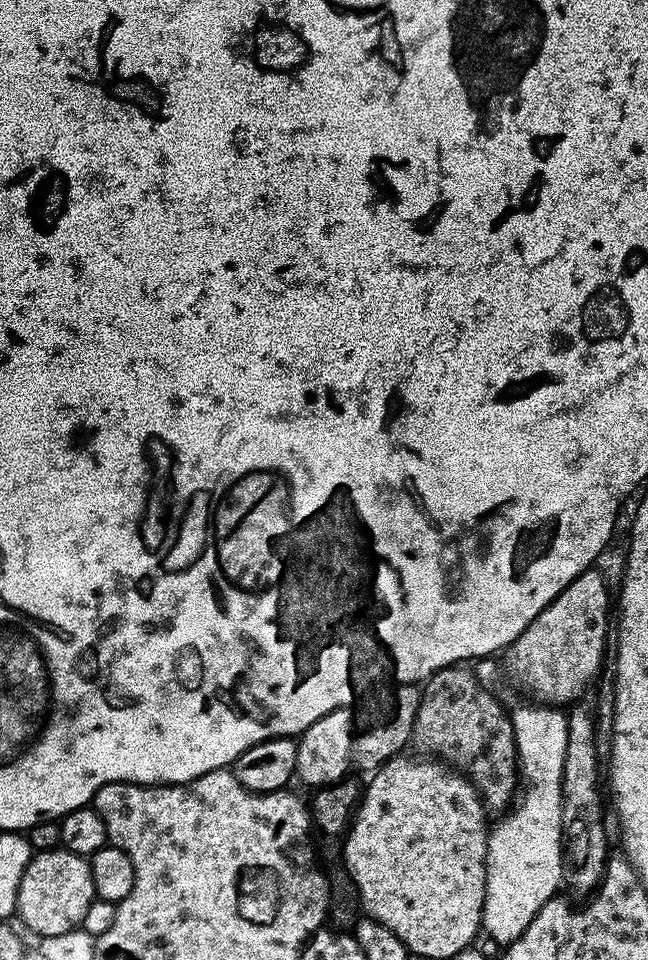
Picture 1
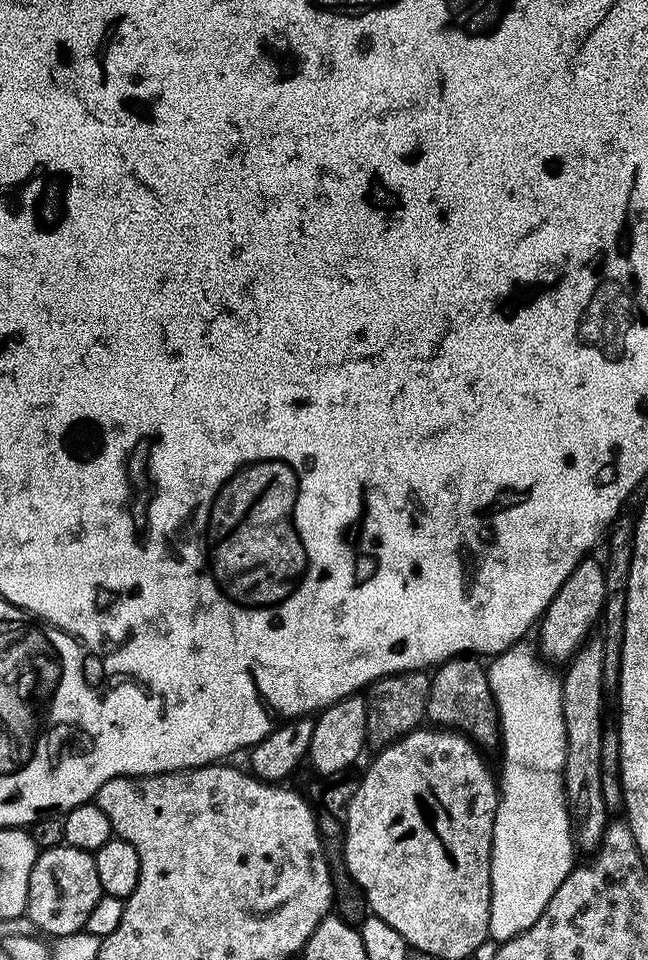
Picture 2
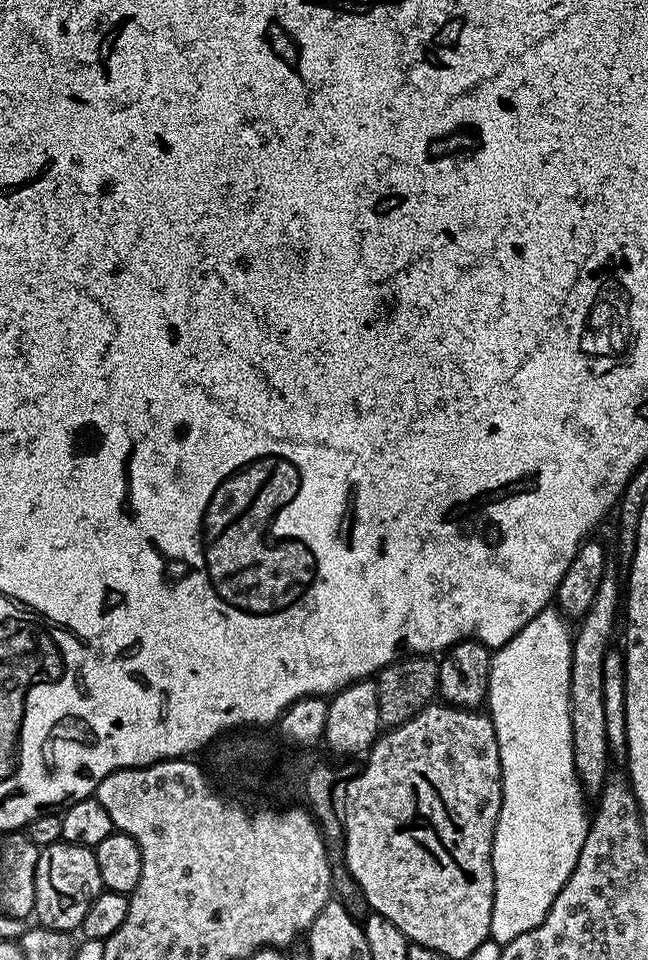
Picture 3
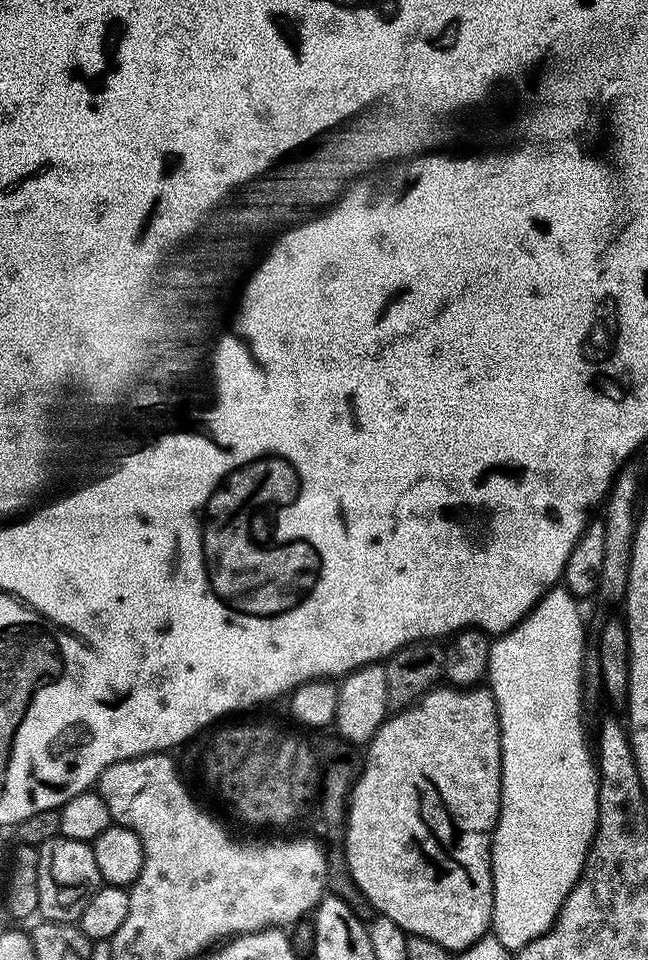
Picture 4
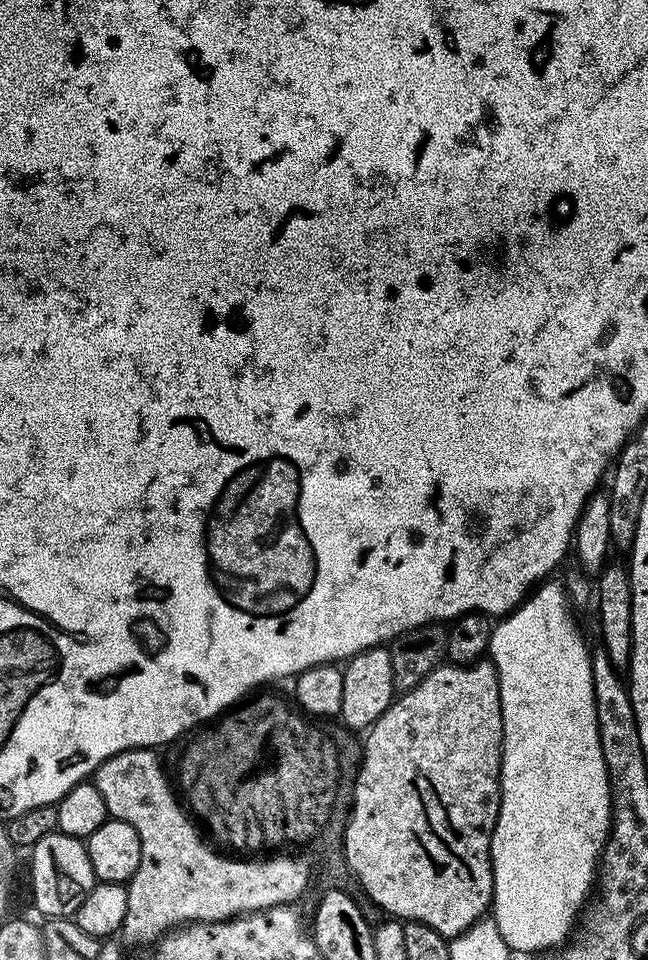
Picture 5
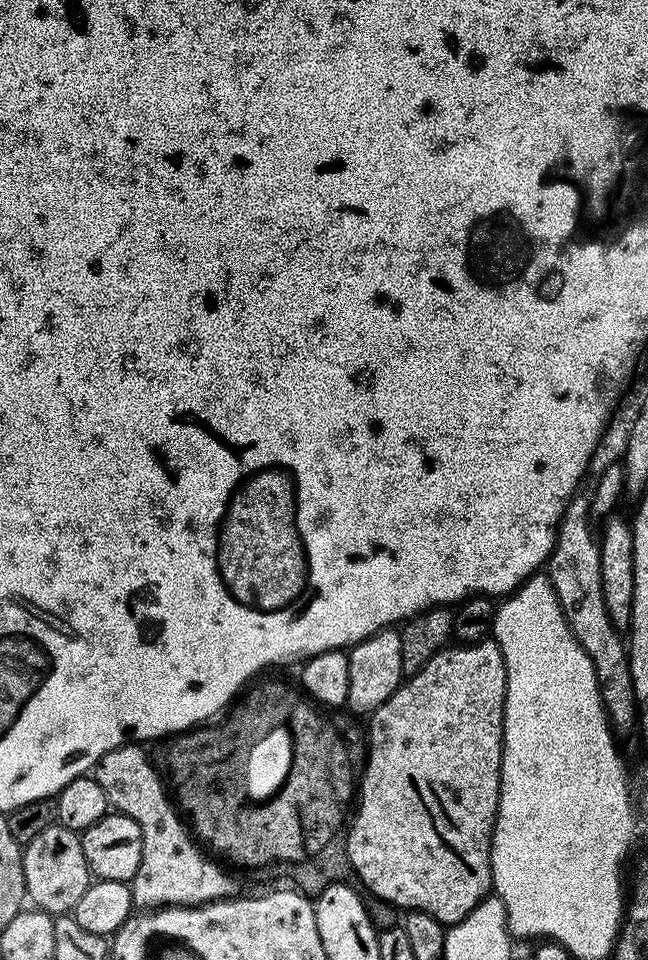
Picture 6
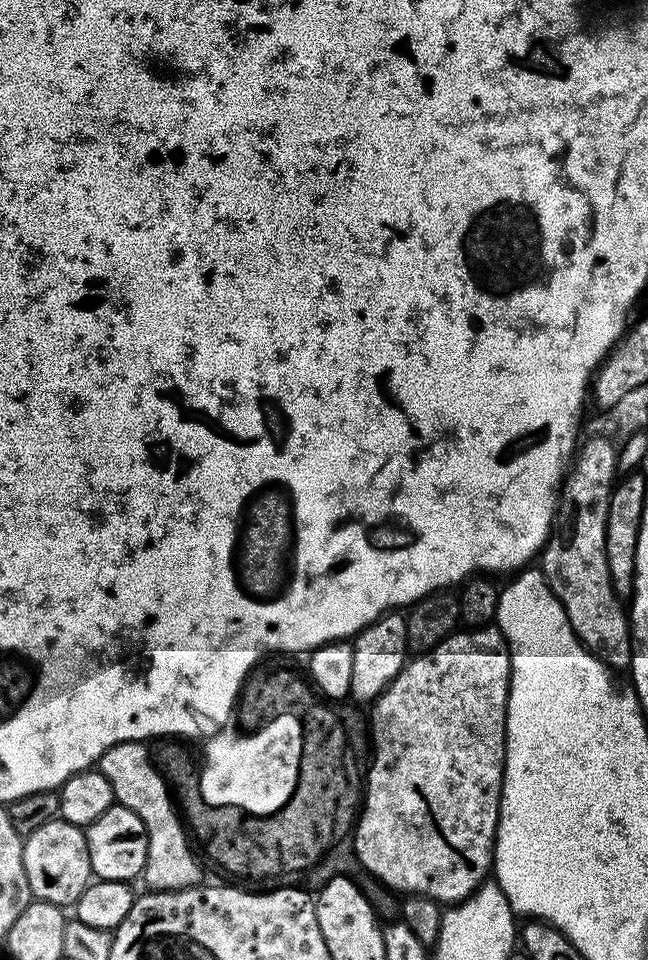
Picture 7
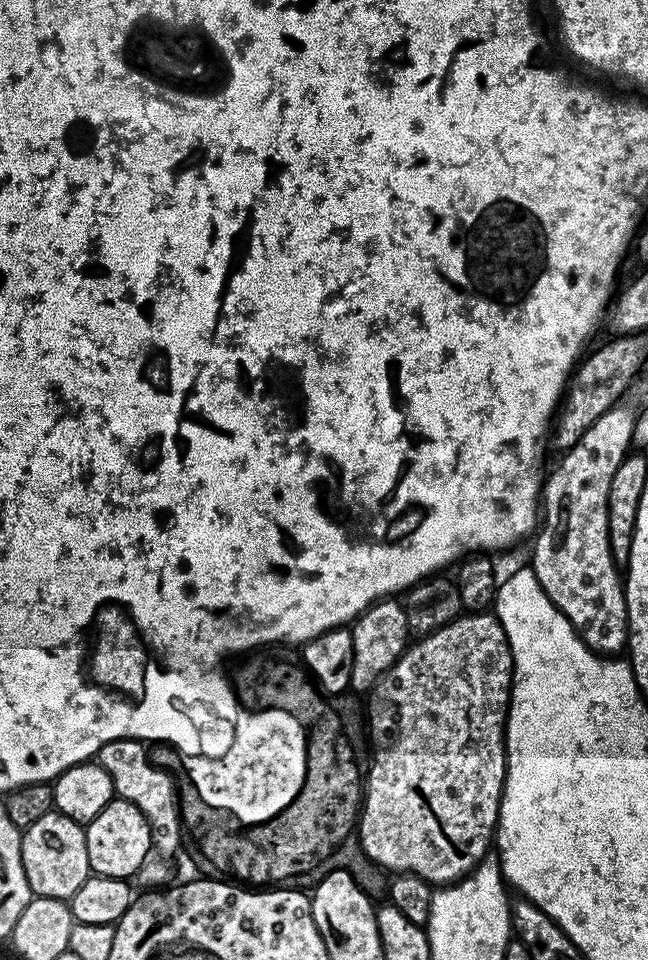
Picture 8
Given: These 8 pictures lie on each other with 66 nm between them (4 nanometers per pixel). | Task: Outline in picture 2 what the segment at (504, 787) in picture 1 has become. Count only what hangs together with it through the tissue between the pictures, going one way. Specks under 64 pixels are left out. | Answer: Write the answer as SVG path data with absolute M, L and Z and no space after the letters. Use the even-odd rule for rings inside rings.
M472 654L451 656L431 673L426 716L433 725L464 733L481 749L497 747L500 744L500 715L490 690L488 669L476 660L479 659Z

